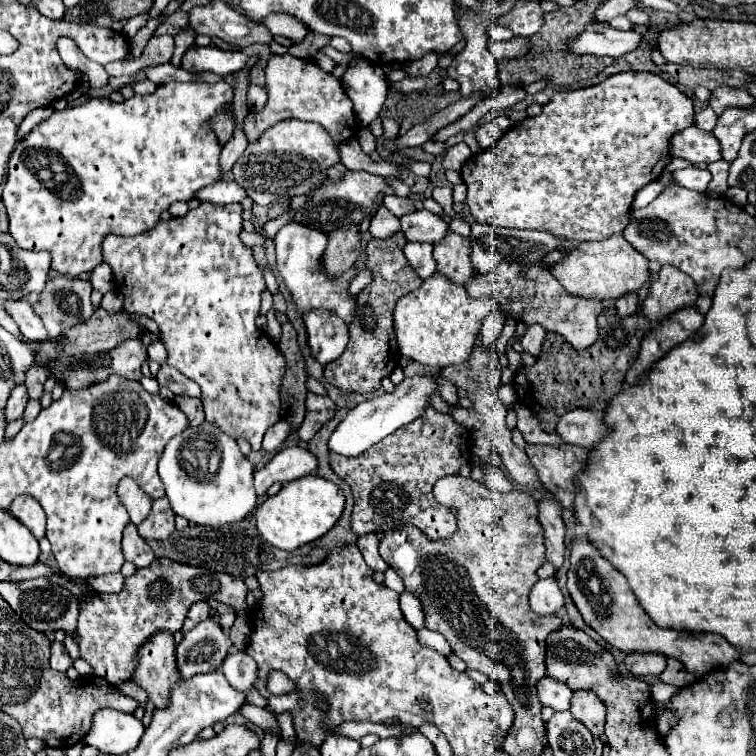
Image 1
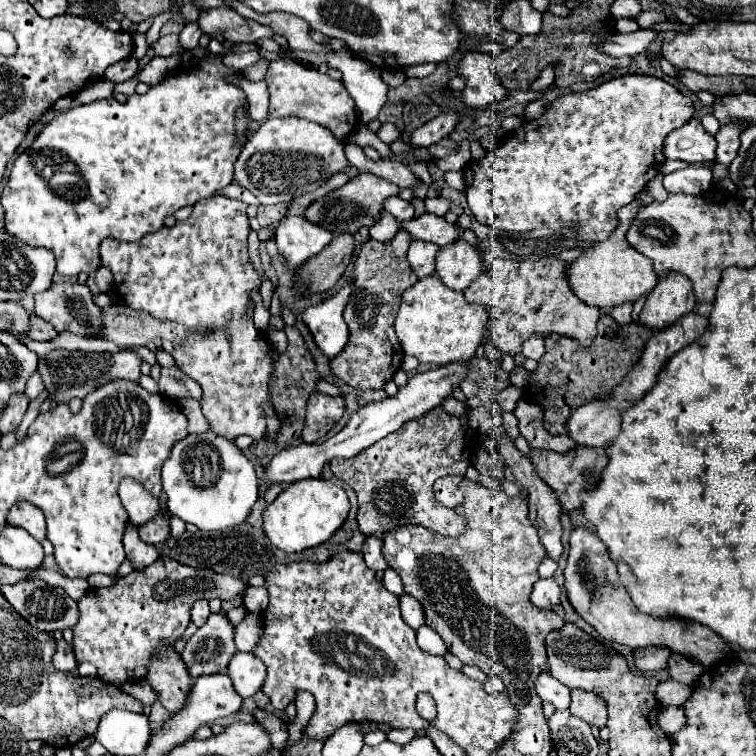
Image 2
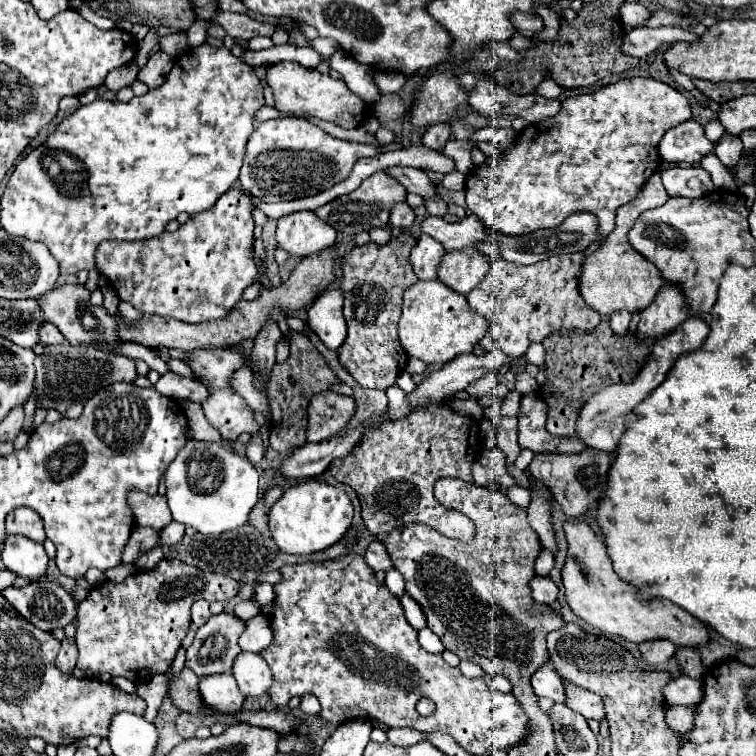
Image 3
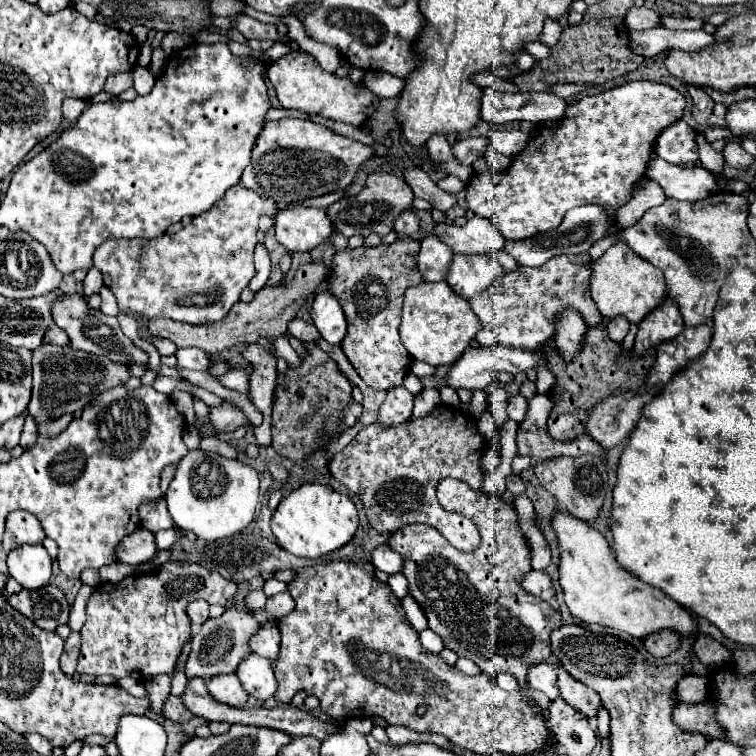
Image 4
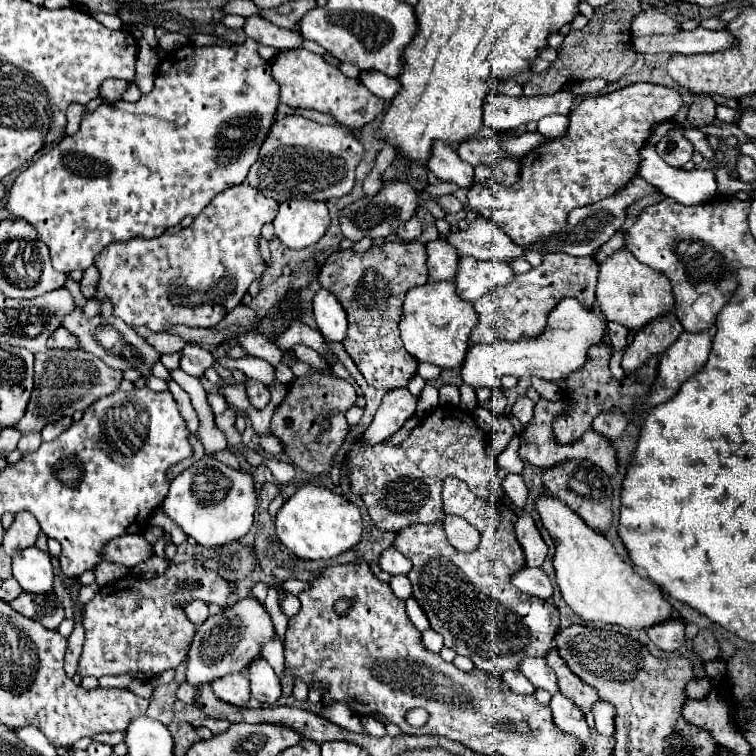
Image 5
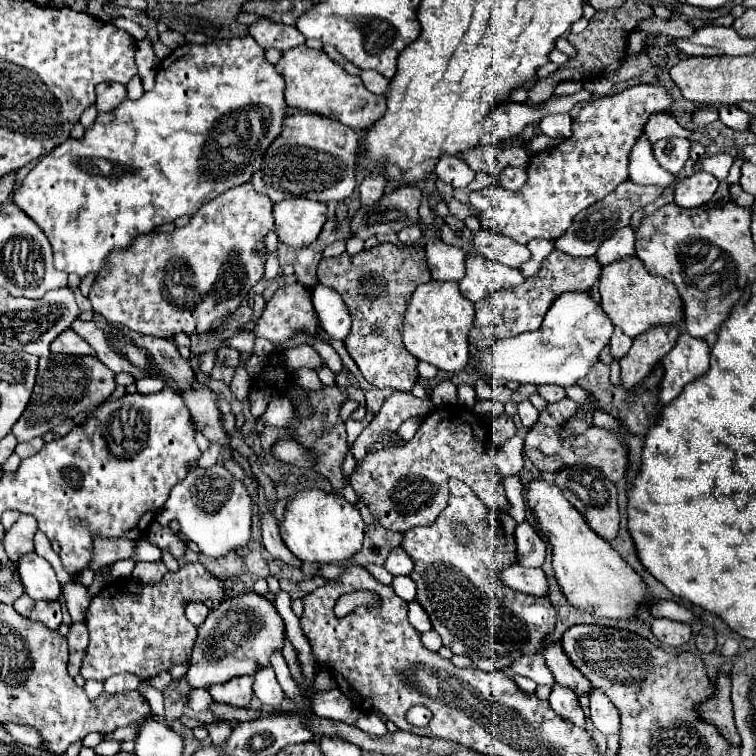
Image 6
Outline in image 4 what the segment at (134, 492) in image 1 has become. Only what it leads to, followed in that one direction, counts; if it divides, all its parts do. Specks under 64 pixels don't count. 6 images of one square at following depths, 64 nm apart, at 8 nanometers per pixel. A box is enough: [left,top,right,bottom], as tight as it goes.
[138,498,172,534]

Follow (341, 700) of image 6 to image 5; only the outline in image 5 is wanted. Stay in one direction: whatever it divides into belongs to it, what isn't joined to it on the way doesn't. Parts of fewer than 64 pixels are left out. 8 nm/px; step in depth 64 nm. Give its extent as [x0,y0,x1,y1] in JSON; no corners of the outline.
[322,704,368,733]

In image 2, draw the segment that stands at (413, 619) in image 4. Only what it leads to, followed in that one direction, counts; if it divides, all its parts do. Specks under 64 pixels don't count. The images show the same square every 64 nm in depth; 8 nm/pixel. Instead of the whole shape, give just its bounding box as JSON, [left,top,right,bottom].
[400,594,424,630]

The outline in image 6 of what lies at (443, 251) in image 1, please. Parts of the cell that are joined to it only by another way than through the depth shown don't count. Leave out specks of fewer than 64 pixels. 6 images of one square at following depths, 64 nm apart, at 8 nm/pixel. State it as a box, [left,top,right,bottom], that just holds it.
[460,256,524,302]

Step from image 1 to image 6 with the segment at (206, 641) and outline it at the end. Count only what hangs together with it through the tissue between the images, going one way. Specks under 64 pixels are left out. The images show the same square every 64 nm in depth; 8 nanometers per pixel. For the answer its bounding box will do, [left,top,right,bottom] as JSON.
[186,592,284,688]

